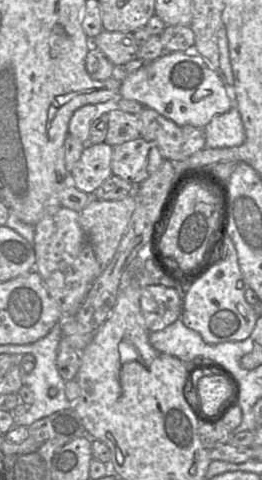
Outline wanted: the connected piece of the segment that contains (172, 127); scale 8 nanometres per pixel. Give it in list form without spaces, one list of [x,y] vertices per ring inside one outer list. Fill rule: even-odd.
[[[149,107],[137,116],[142,122],[140,137],[155,143],[165,160],[180,162],[205,148],[203,128],[179,126]]]

